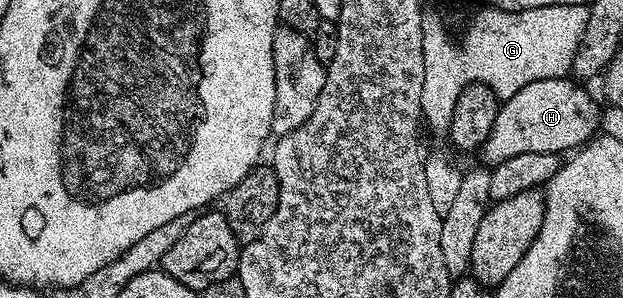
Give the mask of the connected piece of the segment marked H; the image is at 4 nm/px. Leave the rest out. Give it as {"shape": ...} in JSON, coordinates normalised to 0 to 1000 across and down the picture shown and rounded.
{"shape":[[[915,258],[854,272],[854,285],[841,285],[835,312],[801,356],[793,430],[774,483],[770,520],[782,534],[782,550],[791,554],[835,513],[896,520],[902,507],[920,510],[945,480],[963,440],[963,346],[934,292],[939,289]]]}

